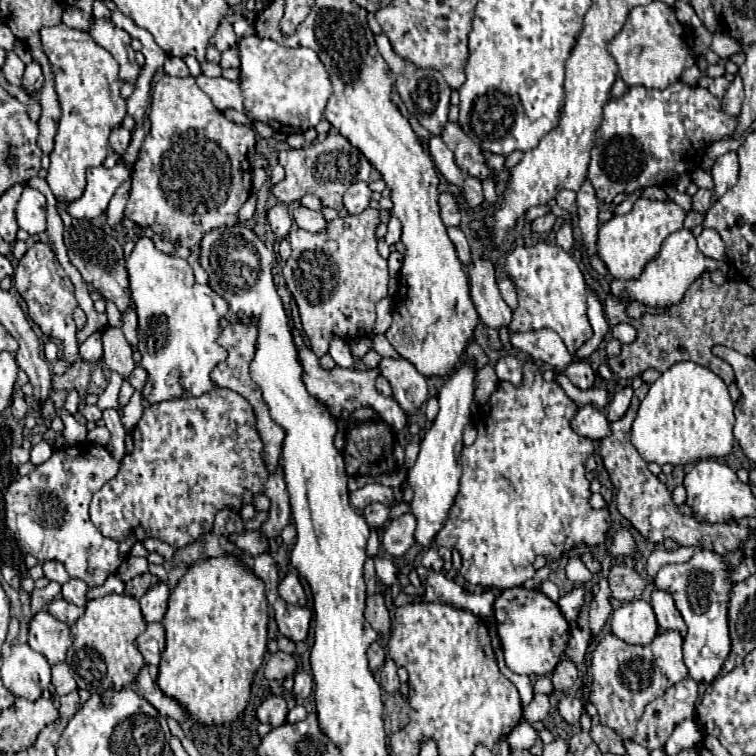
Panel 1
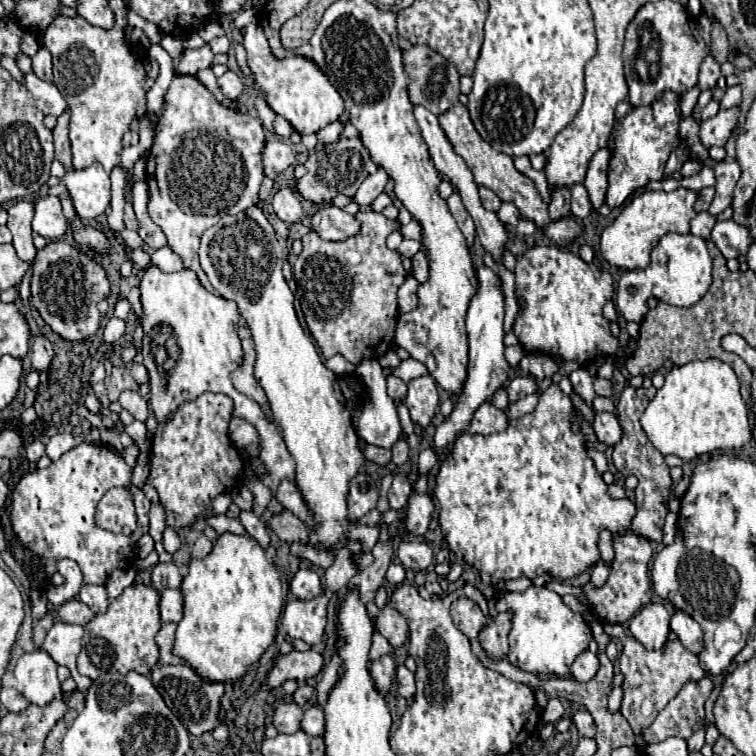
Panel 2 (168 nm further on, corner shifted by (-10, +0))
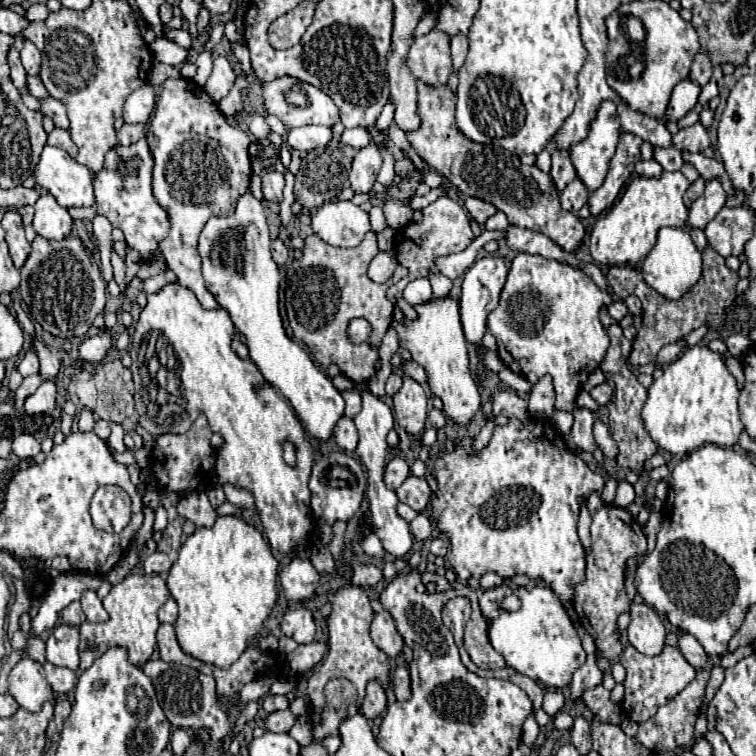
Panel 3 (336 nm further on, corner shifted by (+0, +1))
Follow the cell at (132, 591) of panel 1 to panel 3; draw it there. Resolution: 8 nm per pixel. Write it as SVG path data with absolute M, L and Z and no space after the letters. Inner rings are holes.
M155 551L155 553L151 553L149 557L145 557L143 567L145 567L145 573L147 573L147 575L153 575L153 573L157 573L157 575L167 575L167 571L169 571L169 567L171 567L171 559L169 559L167 553Z

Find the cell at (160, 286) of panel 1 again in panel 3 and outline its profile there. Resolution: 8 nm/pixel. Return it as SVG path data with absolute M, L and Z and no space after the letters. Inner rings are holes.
M169 283L163 291L155 293L155 295L147 295L147 307L141 311L139 321L135 323L135 331L133 331L133 343L131 343L131 371L133 371L133 381L135 381L135 407L139 413L139 423L153 435L163 435L163 433L175 433L181 435L185 433L191 423L197 419L199 413L205 413L209 427L213 433L219 433L223 437L223 447L219 451L219 463L215 465L215 473L219 477L219 483L231 483L237 489L247 489L249 493L253 493L255 497L255 507L261 515L265 533L269 537L269 545L273 549L277 549L279 553L291 553L293 549L301 547L301 545L311 545L313 543L313 533L317 531L317 523L313 519L313 511L309 507L311 501L311 491L307 487L309 475L311 475L311 465L313 465L313 447L305 437L305 429L301 425L301 421L297 419L293 407L269 385L265 383L263 375L259 373L257 365L253 361L245 361L239 359L233 351L231 351L231 339L233 339L233 321L229 317L229 313L225 309L217 309L217 311L205 311L201 309L197 297L181 287L179 283ZM159 331L163 335L167 335L169 345L175 349L177 359L179 359L179 387L185 399L183 405L183 415L175 417L175 421L171 425L157 425L149 415L147 415L147 407L143 403L143 381L139 375L139 349L143 345L145 337L155 337L159 335ZM283 443L293 443L295 453L297 453L297 461L295 467L287 465L283 461Z

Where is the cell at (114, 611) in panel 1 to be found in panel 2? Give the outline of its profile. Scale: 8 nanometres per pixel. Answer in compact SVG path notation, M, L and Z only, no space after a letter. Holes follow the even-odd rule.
M145 584L125 588L119 598L109 602L105 614L97 614L85 626L85 644L77 660L79 674L89 676L91 680L99 678L103 672L127 674L135 670L147 676L159 660L159 648L155 644L155 634L159 628L159 592Z

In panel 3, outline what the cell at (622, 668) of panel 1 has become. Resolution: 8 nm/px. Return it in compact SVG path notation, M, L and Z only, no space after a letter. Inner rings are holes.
M627 645L619 657L621 665L627 671L627 677L623 681L625 685L625 699L623 699L623 713L635 721L635 723L643 723L647 719L651 719L655 715L655 711L665 705L667 701L671 701L677 693L681 693L693 679L695 679L695 669L687 663L687 659L681 655L681 651L677 647L669 647L665 645L661 655L655 657L647 657L643 653L639 653L633 645Z

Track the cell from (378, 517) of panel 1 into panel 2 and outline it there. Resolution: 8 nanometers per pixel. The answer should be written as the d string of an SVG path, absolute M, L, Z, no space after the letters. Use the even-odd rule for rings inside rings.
M395 474L393 478L393 484L387 492L387 500L389 500L389 508L391 510L401 510L405 504L407 504L407 498L411 494L411 486L407 482L407 476L405 474Z

